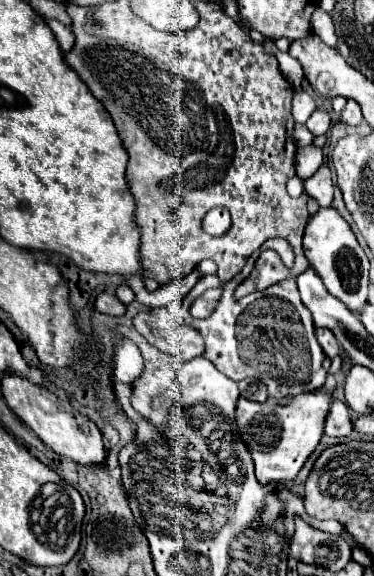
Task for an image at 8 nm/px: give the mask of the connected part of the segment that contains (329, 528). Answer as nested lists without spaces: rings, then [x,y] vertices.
[[[300,511],[300,517],[302,517],[306,523],[310,523],[312,527],[320,529],[320,531],[326,531],[326,533],[332,533],[332,535],[340,535],[340,533],[342,533],[342,525],[340,525],[338,521],[318,521],[318,519],[310,517],[306,511]]]

